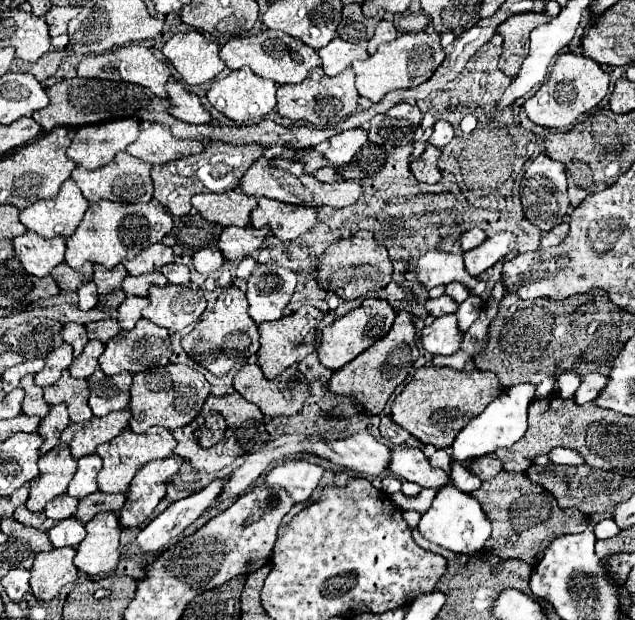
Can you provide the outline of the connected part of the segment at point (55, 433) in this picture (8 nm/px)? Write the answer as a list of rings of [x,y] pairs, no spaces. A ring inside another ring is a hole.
[[[54,405],[50,407],[50,413],[42,419],[38,433],[46,439],[40,447],[40,453],[48,453],[52,447],[56,447],[60,443],[60,433],[68,427],[70,419],[68,419],[68,409],[66,405]]]

